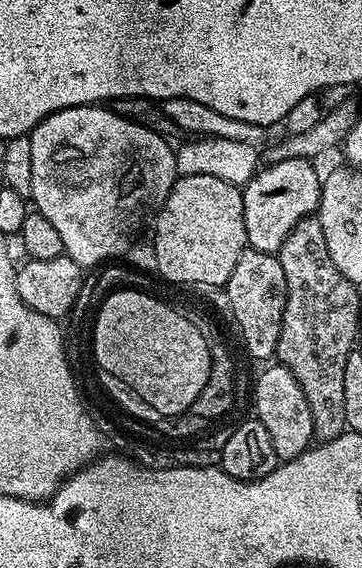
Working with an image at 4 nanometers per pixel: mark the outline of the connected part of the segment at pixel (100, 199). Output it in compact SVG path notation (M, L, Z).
M103 104L57 110L38 122L29 137L33 144L30 201L34 209L57 228L63 253L84 268L102 267L115 260L110 258L125 253L131 237L142 228L147 214L149 218L163 205L177 177L175 150L168 139L149 128L141 128L141 124L133 124L133 120L125 120Z

